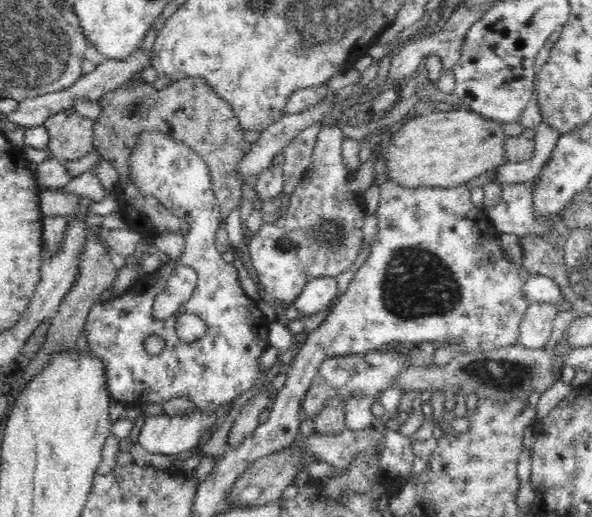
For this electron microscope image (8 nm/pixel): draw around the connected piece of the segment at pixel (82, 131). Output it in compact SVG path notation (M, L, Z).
M68 108L46 118L43 123L46 128L48 140L48 154L50 158L77 161L87 153L94 150L94 120L84 117Z

